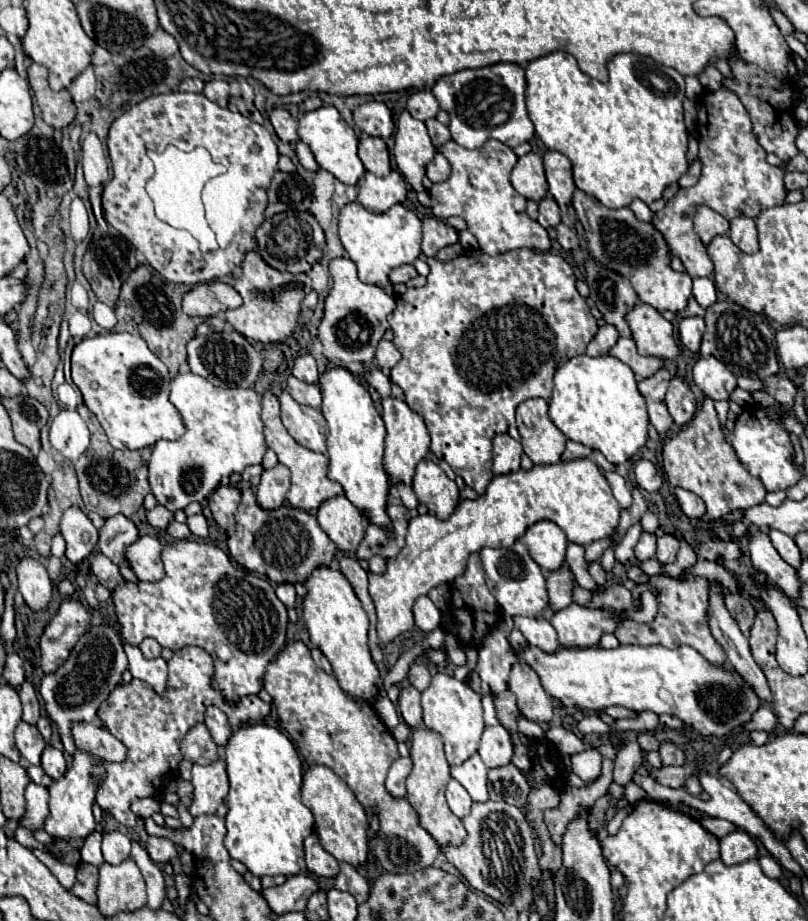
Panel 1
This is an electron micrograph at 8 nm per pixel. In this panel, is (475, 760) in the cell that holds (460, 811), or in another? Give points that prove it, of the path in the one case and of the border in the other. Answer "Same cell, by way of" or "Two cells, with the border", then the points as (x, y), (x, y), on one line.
Two cells, with the border (452, 778), (459, 781), (459, 783), (461, 783), (461, 785), (465, 787), (467, 793), (469, 793), (471, 799), (474, 802)

